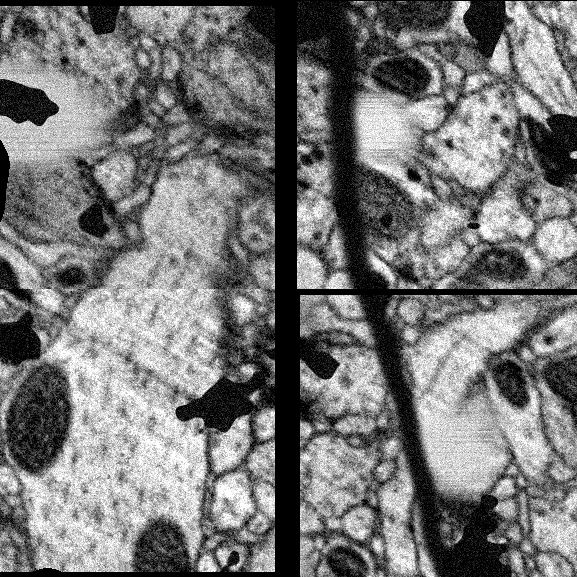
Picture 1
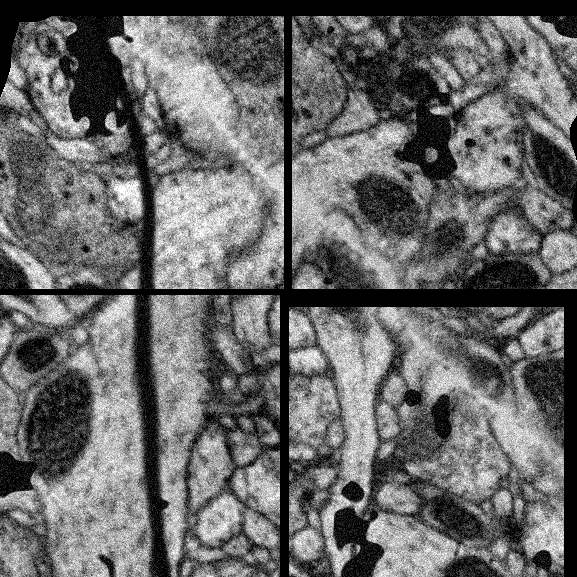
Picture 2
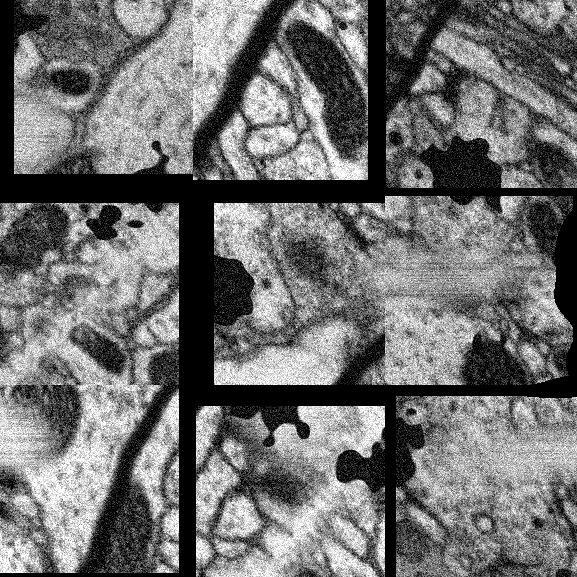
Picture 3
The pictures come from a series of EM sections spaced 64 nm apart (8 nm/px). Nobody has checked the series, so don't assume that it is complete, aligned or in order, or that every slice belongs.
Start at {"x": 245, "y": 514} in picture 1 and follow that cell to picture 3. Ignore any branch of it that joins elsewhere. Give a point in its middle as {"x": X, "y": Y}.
{"x": 237, "y": 522}

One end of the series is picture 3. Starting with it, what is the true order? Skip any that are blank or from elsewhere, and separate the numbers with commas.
3, 2, 1

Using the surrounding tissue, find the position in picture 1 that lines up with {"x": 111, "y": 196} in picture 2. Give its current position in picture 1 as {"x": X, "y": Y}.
{"x": 94, "y": 181}

